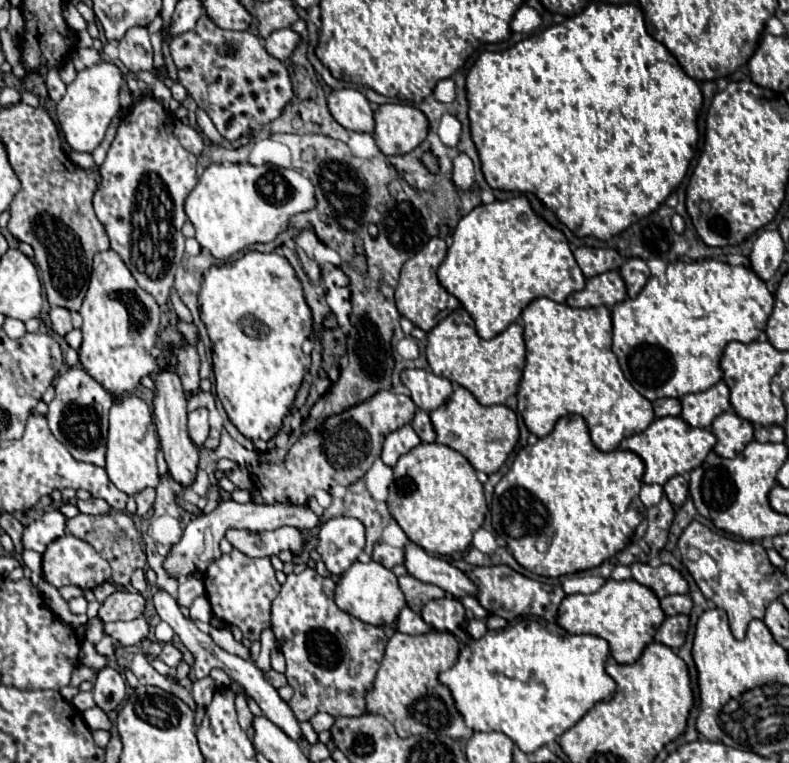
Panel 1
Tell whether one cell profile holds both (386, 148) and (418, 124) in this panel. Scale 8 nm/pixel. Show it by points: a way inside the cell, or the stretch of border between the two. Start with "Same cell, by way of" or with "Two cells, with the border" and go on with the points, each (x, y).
Same cell, by way of (400, 130)

